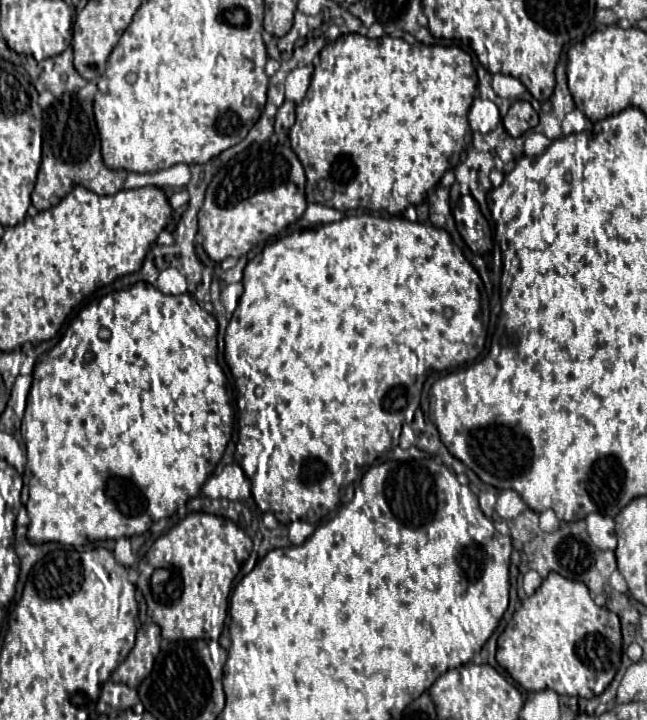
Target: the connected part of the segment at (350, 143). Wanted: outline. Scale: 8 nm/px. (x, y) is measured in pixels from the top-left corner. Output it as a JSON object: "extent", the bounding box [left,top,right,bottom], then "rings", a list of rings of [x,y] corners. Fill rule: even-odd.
{"extent":[290,33,478,215],"rings":[[[348,33],[346,37],[342,35],[334,43],[326,45],[320,51],[320,65],[312,73],[312,83],[306,91],[306,97],[302,99],[300,105],[296,105],[296,123],[290,129],[292,151],[298,155],[300,163],[304,165],[304,171],[306,171],[306,199],[308,199],[308,203],[328,205],[338,211],[370,209],[370,211],[386,211],[390,215],[398,215],[410,205],[420,205],[426,199],[428,191],[432,191],[438,185],[442,175],[460,163],[462,153],[472,143],[472,131],[468,127],[468,109],[470,109],[470,103],[474,101],[476,85],[478,85],[478,75],[472,65],[472,57],[456,45],[450,45],[450,47],[424,45],[424,43],[408,45],[400,37],[386,35],[382,39],[370,39],[360,33]]]}

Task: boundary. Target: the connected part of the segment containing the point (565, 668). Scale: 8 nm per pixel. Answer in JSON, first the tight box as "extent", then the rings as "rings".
{"extent":[496,573,622,697],"rings":[[[550,573],[540,589],[524,601],[524,605],[514,613],[510,627],[498,637],[496,661],[504,667],[510,677],[520,683],[526,691],[552,689],[558,695],[576,695],[576,697],[596,697],[600,695],[610,681],[614,679],[620,667],[622,655],[622,635],[618,615],[606,607],[598,607],[584,583],[566,579],[558,573]]]}

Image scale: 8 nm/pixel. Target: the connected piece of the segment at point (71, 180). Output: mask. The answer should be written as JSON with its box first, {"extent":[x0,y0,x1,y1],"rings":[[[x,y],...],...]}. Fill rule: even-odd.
{"extent":[32,93,126,211],"rings":[[[64,93],[54,97],[50,105],[42,109],[42,163],[38,181],[32,193],[32,205],[38,211],[58,205],[76,185],[82,185],[98,195],[114,195],[124,189],[126,171],[112,171],[104,165],[100,155],[100,137],[92,113],[92,101],[80,99],[78,93]]]}

